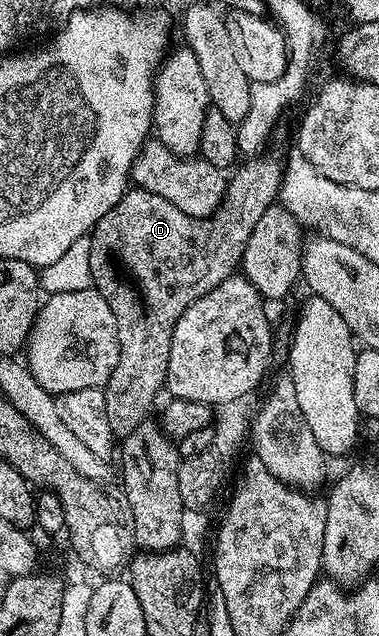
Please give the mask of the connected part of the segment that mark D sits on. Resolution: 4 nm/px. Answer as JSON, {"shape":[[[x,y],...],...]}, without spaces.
{"shape":[[[258,155],[240,167],[233,172],[232,186],[223,197],[222,204],[209,219],[197,219],[176,209],[172,201],[160,197],[155,191],[130,189],[89,232],[91,284],[93,290],[98,291],[108,303],[118,338],[118,360],[104,388],[106,412],[115,436],[129,435],[145,418],[144,409],[148,401],[158,390],[163,390],[172,349],[172,333],[180,317],[196,300],[216,289],[220,281],[239,270],[248,237],[252,237],[252,229],[256,229],[256,221],[260,221],[260,217],[264,217],[266,210],[275,206],[279,198],[284,174],[283,160],[278,160],[274,155]]]}

